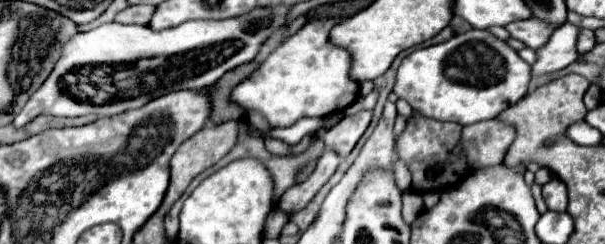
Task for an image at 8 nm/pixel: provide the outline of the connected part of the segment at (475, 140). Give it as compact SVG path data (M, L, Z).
M489 119L463 127L461 143L475 167L493 167L503 161L503 153L507 153L513 139L515 129L499 119Z

